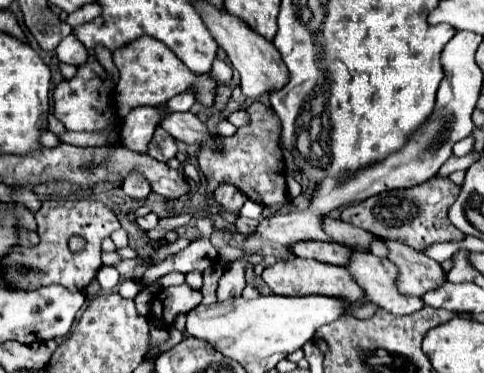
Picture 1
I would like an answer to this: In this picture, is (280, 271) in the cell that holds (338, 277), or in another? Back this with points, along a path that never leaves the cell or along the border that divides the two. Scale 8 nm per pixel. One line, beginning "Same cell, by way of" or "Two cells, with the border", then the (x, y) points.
Same cell, by way of (309, 281)

